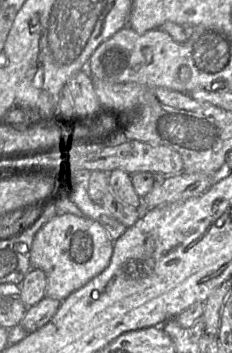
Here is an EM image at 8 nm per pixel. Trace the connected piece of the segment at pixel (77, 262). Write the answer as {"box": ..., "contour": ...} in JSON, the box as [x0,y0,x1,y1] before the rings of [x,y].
{"box":[30,216,113,301],"contour":[[[64,216],[51,219],[35,235],[30,251],[31,268],[38,268],[46,274],[45,297],[63,301],[99,275],[110,262],[113,244],[106,230],[98,222],[87,217]]]}

